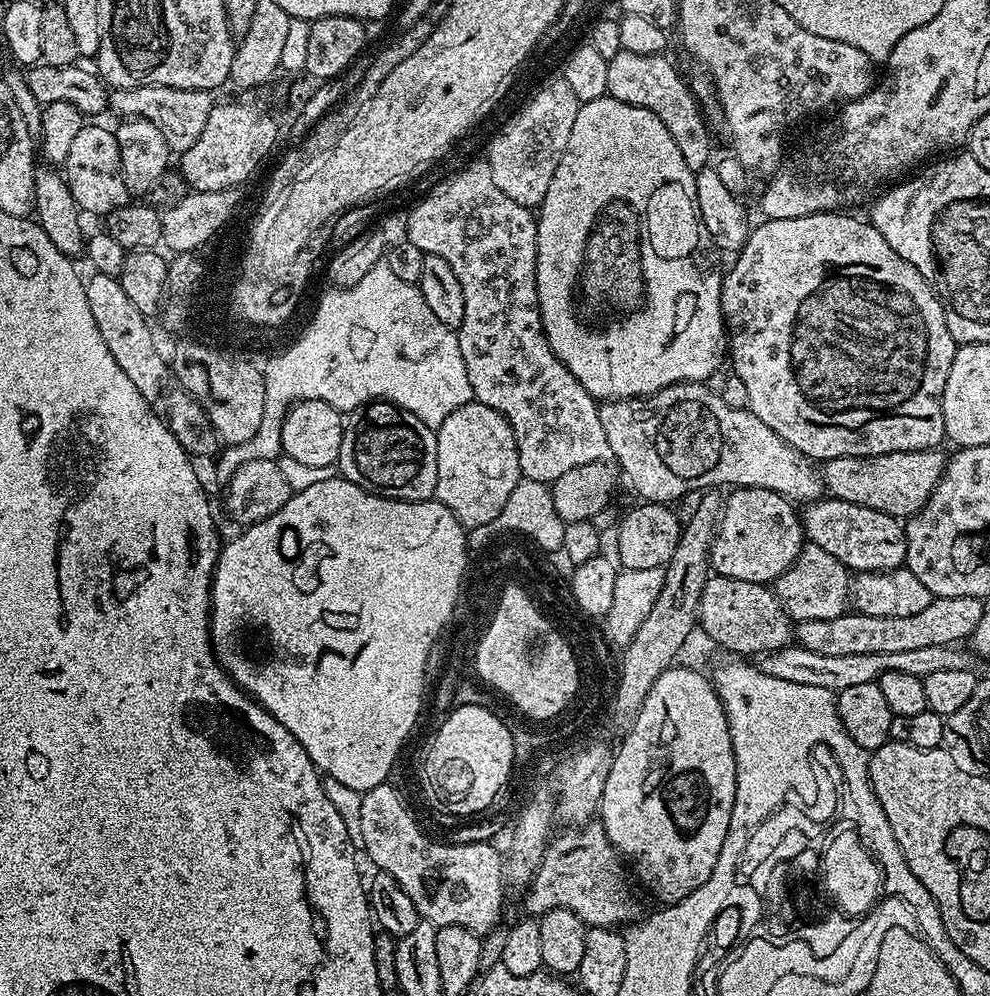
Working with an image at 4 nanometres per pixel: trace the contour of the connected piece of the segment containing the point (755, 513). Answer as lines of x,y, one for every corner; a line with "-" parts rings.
736,488
729,491
724,502
724,513
720,516
720,525
712,538
711,571
718,576
765,586
775,582
796,561
806,543
801,517
792,508
795,508
793,501
765,488

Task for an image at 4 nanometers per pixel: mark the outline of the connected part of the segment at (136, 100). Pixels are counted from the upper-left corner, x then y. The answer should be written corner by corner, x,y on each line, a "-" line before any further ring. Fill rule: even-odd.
138,86
137,88
114,88
108,97
108,108
117,112
117,117
131,118
137,116
146,122
152,122
162,130
162,138
172,148
173,153
179,154
190,150
194,142
198,142
206,118
210,118
210,110
214,103
211,91
182,90
170,86

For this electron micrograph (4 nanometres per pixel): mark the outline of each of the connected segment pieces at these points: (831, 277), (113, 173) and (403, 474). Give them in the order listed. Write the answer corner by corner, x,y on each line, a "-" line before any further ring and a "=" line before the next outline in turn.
833,210
833,211
830,211
830,212
815,212
815,213
814,213
814,214
810,214
810,215
809,215
809,216
803,216
803,217
802,217
802,218
778,218
778,219
777,219
777,220
769,220
769,219
765,219
765,220
764,220
764,221
763,221
763,223
764,223
764,224
760,224
760,225
758,225
758,226
757,226
757,224
756,224
756,225
755,225
755,227
753,227
753,228
752,228
752,229
751,229
751,232
750,232
750,233
749,233
749,235
748,235
748,240
747,240
747,241
746,241
746,242
745,242
745,244
744,244
744,245
743,245
743,246
742,246
742,247
741,247
741,248
740,248
740,250
739,250
739,251
738,251
738,252
736,252
736,253
735,253
735,256
734,256
734,259
736,259
736,261
734,261
734,262
733,262
733,264
732,264
732,269
730,269
730,270
729,270
729,272
728,272
728,269
727,269
727,271
725,271
725,272
724,272
724,273
723,273
723,276
722,276
722,279
721,279
721,282
720,282
720,313
722,313
722,314
723,314
723,315
724,315
724,327
725,327
725,329
726,329
726,352
727,352
727,355
728,355
728,356
729,356
729,357
730,357
730,364
731,364
731,360
732,360
732,368
731,368
731,371
732,371
732,372
733,372
733,373
734,373
734,375
735,375
735,376
737,376
737,377
738,377
738,378
742,378
742,382
743,382
743,384
744,384
744,385
745,385
745,386
746,386
746,390
747,390
747,391
748,391
748,394
749,394
749,397
750,397
750,402
749,402
749,403
748,403
748,407
747,407
747,409
748,409
748,411
750,411
750,412
753,412
753,413
754,413
754,414
755,414
755,416
757,416
757,417
758,417
758,418
762,418
762,422
766,422
766,426
770,426
770,430
774,430
774,434
778,434
778,438
782,438
782,439
783,439
783,440
784,440
784,441
786,441
786,442
787,442
787,444
789,444
789,445
790,445
790,446
794,446
794,450
798,450
798,451
799,451
799,452
800,452
800,453
802,453
802,455
804,455
804,456
809,456
809,458
810,458
810,459
812,459
812,460
815,460
815,461
817,461
817,462
823,462
823,461
826,461
826,460
829,460
829,459
830,459
830,458
842,458
842,457
843,457
843,456
877,456
877,455
878,455
878,454
890,454
890,453
891,453
891,452
909,452
909,451
910,451
910,450
926,450
926,449
927,449
927,448
935,448
935,447
937,447
937,446
940,446
940,445
943,445
943,443
945,443
945,440
946,440
946,437
945,437
945,435
944,435
944,419
943,419
943,418
942,418
942,390
946,390
946,377
947,377
947,375
949,375
949,374
950,374
950,362
954,362
954,354
955,354
955,353
956,353
956,350
957,350
957,347
958,347
958,345
957,345
957,343
956,343
956,339
955,339
955,338
953,338
953,337
952,337
952,335
951,335
951,334
950,334
950,330
946,330
946,318
945,318
945,317
944,317
944,307
942,307
942,306
941,306
941,305
940,305
940,300
939,300
939,299
938,299
938,298
937,298
937,296
936,296
936,293
935,293
935,292
933,292
933,291
932,291
932,286
931,286
931,284
928,284
928,283
927,283
927,282
926,282
926,281
925,281
925,280
924,280
924,279
923,279
923,278
922,278
922,274
918,274
918,270
914,270
914,266
910,266
910,262
906,262
906,258
902,258
902,254
894,254
894,250
890,250
890,242
886,242
886,238
882,238
882,234
878,234
878,230
877,230
877,229
876,229
876,228
875,228
875,227
874,227
874,226
873,226
873,225
872,225
872,224
871,224
871,222
869,222
869,221
868,221
868,220
867,220
867,219
864,219
864,220
859,220
859,218
858,218
858,217
856,217
856,216
843,216
843,214
842,214
842,213
843,213
843,211
840,211
840,210
=
100,122
85,123
84,128
78,130
78,135
70,145
70,151
66,153
62,175
81,213
93,212
94,215
104,218
115,208
129,203
130,193
122,178
122,162
118,154
116,133
111,127
103,128
96,123
=
375,400
347,413
338,472
375,496
391,500
433,499
438,482
436,433
410,410
387,400

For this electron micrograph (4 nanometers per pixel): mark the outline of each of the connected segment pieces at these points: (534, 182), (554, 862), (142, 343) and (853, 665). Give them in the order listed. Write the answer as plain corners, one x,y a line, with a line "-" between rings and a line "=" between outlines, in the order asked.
556,74
553,80
548,80
500,129
496,132
496,137
488,144
488,153
486,159
490,166
490,174
494,174
494,183
498,185
498,190
502,190
502,194
508,195
509,198
514,198
514,202
518,202
522,206
536,210
546,198
546,190
550,190
550,178
554,174
554,170
558,170
558,162
562,158
562,154
566,150
566,142
570,142
570,130
574,130
574,118
578,118
578,110
582,101
574,94
574,90
570,90
570,82
564,80
563,75
=
589,822
571,830
573,832
564,832
560,837
557,835
549,843
544,861
526,892
528,908
533,912
529,913
539,918
555,908
569,908
578,914
578,918
582,918
584,924
594,928
631,925
641,915
640,908
628,885
629,873
625,861
610,842
604,825
=
92,272
89,277
84,286
86,302
90,306
90,314
94,314
94,322
98,322
98,334
102,334
102,342
106,342
106,350
110,350
110,354
114,354
114,362
118,362
118,366
122,366
126,378
130,378
130,382
138,388
138,394
142,394
149,402
155,401
155,396
164,388
166,363
161,359
161,355
153,345
153,339
150,338
149,317
144,316
142,310
138,310
138,306
134,306
134,302
130,302
130,297
126,295
126,290
122,290
117,277
101,272
=
951,644
891,654
814,654
814,650
789,646
755,657
754,664
761,672
770,674
770,678
782,678
782,682
798,682
798,686
822,686
835,694
846,690
846,686
862,686
862,682
877,681
886,670
903,670
906,674
923,678
937,670
969,670
973,667
972,660
974,661
973,653
967,647

